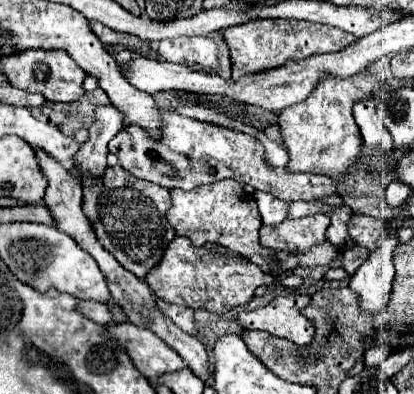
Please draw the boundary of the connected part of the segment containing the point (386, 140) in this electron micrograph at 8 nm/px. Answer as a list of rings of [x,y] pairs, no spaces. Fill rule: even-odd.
[[[373,97],[361,99],[353,105],[353,117],[361,129],[365,145],[369,145],[373,151],[393,153],[393,139],[391,133],[383,127],[383,123],[377,117]]]

